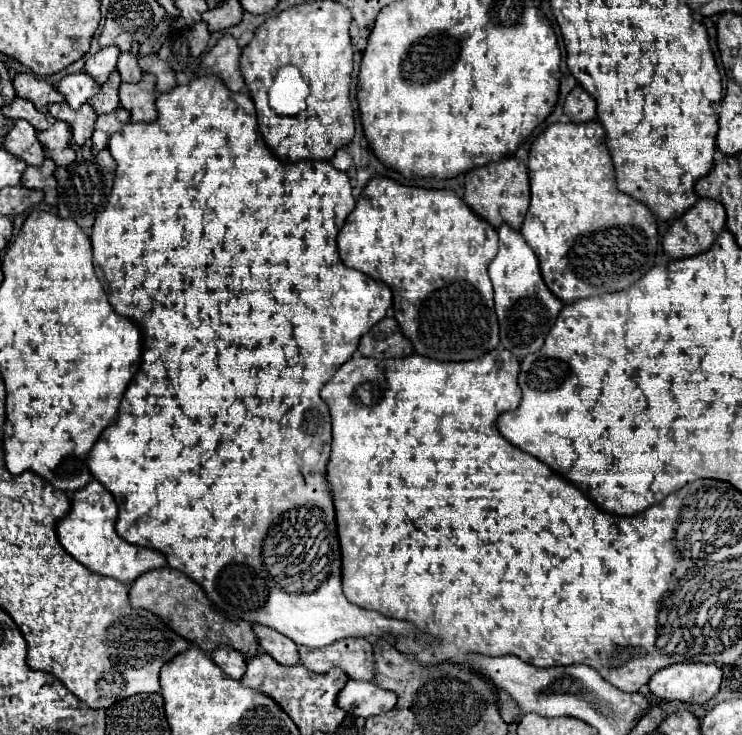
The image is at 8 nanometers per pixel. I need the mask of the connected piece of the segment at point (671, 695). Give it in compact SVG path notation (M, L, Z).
M672 664L658 670L648 688L654 696L662 700L680 700L706 704L718 694L722 682L722 670L716 664Z

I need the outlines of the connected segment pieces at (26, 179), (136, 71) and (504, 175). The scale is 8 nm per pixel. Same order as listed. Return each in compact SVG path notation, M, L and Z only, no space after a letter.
M46 160L42 166L28 166L22 174L22 184L30 190L42 190L44 200L50 206L56 206L58 192L56 192L56 178L54 178L56 164L52 160Z
M132 52L120 54L118 72L122 76L122 82L138 82L138 80L142 80L142 70L138 66L136 54L132 54Z
M504 158L494 164L486 164L482 168L474 168L464 176L464 202L492 228L508 224L514 230L520 230L524 216L530 204L530 188L528 188L528 168L518 158Z

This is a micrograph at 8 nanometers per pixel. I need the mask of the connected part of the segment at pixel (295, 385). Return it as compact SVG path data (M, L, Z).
M200 76L190 80L190 84L186 86L176 86L174 90L170 90L168 94L160 94L156 100L156 108L158 108L158 120L152 124L124 124L124 128L120 128L108 144L108 150L112 154L112 158L116 160L118 168L116 168L116 178L114 178L114 188L112 188L112 196L108 200L106 210L96 216L94 228L90 236L93 252L93 265L97 278L108 292L108 302L112 304L114 312L130 318L132 322L136 322L142 330L142 364L138 374L134 376L134 380L130 382L130 386L124 392L122 404L120 404L120 412L118 412L118 420L106 430L102 432L100 440L96 442L96 446L90 450L86 464L90 468L90 472L94 474L94 478L106 486L106 490L112 492L114 500L118 506L118 517L115 524L116 532L122 540L136 544L136 546L144 546L144 548L154 548L158 552L162 552L168 558L168 566L180 572L186 572L186 576L190 576L192 580L196 580L206 596L210 598L212 604L216 604L224 614L232 616L232 618L242 618L250 624L264 624L268 628L278 630L280 634L288 636L290 640L294 640L296 644L304 644L310 648L322 648L332 644L334 640L342 640L342 638L362 638L362 636L402 636L402 634L416 634L420 636L420 632L414 630L414 626L410 626L408 622L402 620L394 620L394 618L386 618L380 612L370 612L364 610L352 602L346 600L344 592L342 592L342 560L340 560L340 544L338 544L338 534L336 534L336 518L334 518L334 504L332 504L332 496L328 490L328 482L326 482L326 464L330 458L330 440L332 440L332 432L330 432L330 414L328 414L328 406L324 404L324 400L320 398L320 388L326 384L326 380L330 380L334 376L334 372L352 358L352 354L358 348L360 338L378 322L386 316L388 308L392 306L392 292L390 288L386 288L386 284L378 284L378 280L370 280L370 276L346 268L338 256L338 248L336 248L336 236L342 228L342 224L346 222L348 214L354 210L354 196L352 196L352 186L350 180L346 176L346 172L336 170L330 162L318 160L318 162L298 162L298 164L288 164L286 172L284 166L280 164L280 160L270 152L270 148L266 148L260 132L258 132L258 122L256 122L256 110L254 110L254 102L250 100L250 96L246 92L230 92L222 80L218 80L218 76Z

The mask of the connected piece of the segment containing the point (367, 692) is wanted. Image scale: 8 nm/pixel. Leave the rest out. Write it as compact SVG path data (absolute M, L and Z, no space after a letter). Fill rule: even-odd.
M348 680L338 694L338 706L362 718L392 710L396 706L396 700L398 696L394 696L394 692L386 692L378 688L374 682L358 680Z

